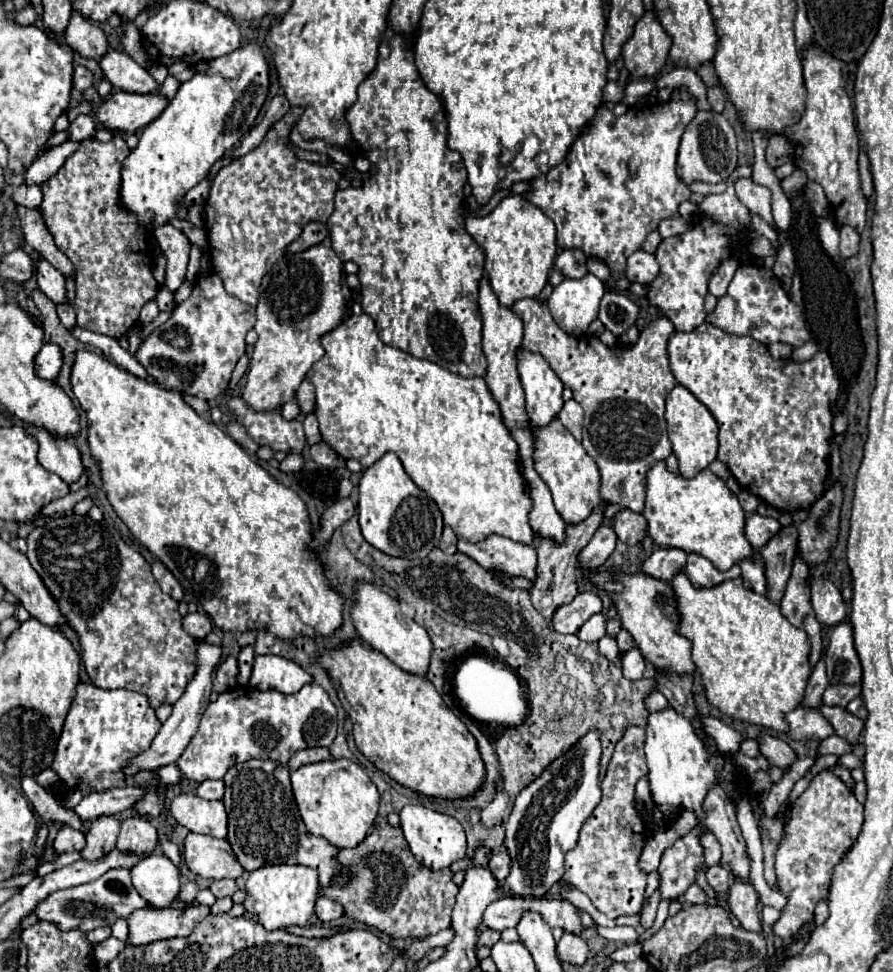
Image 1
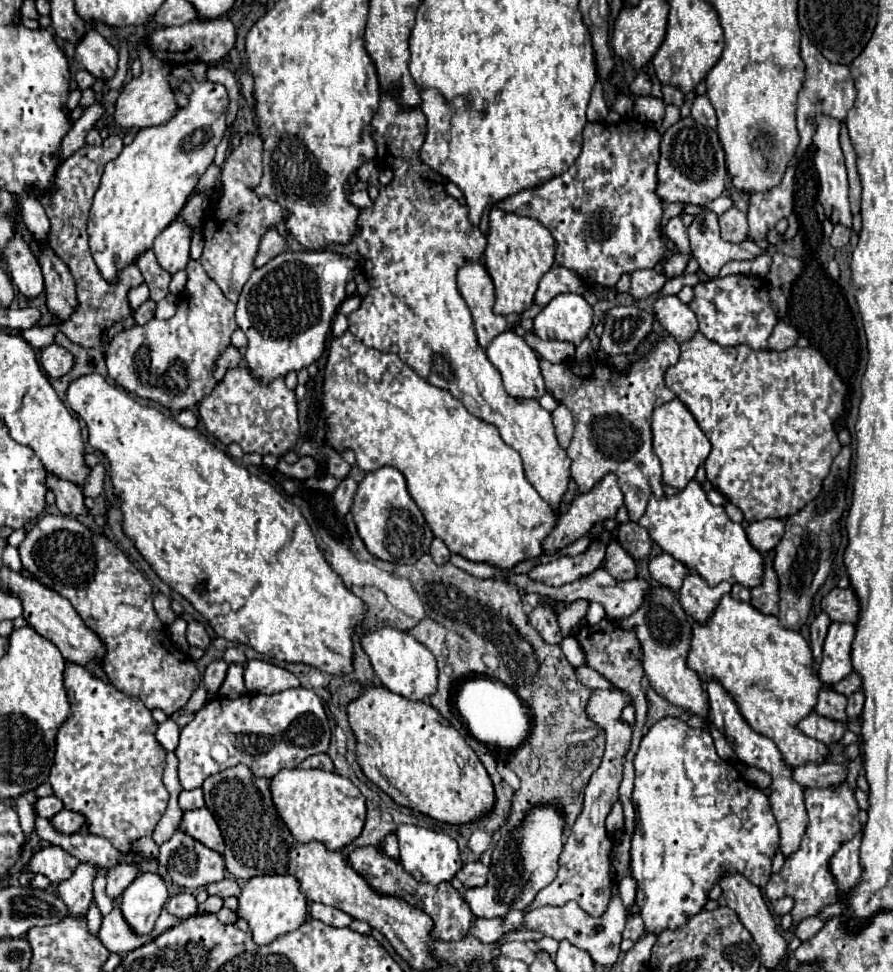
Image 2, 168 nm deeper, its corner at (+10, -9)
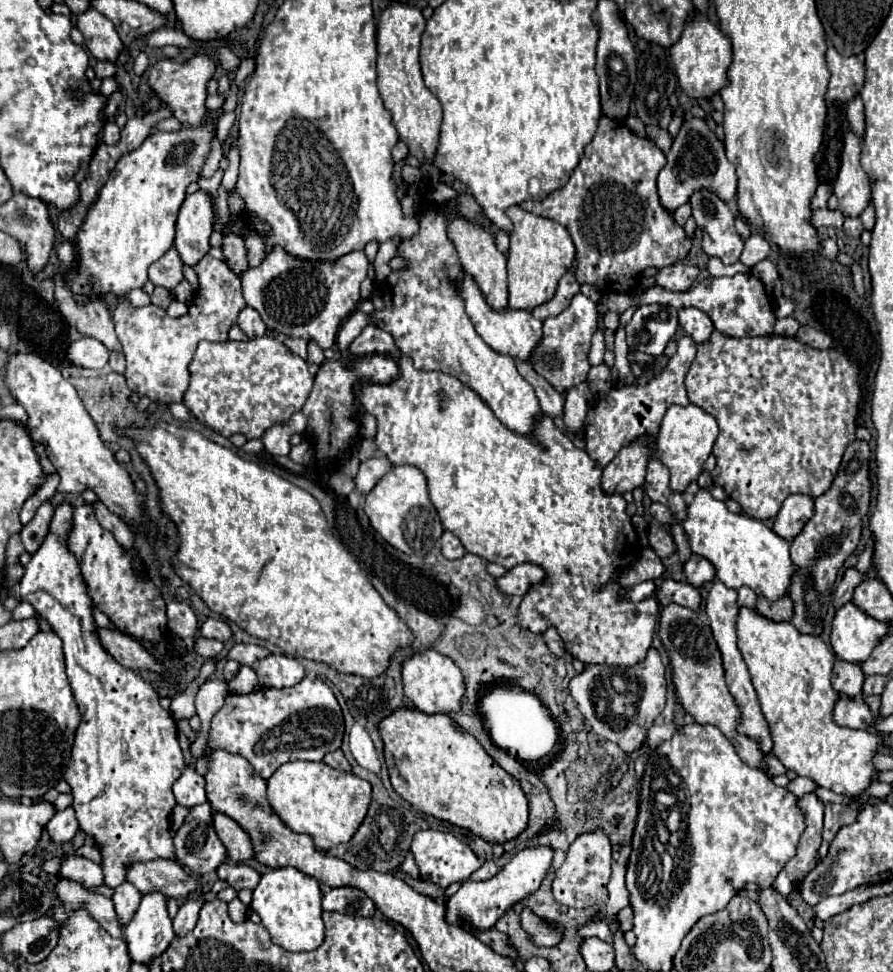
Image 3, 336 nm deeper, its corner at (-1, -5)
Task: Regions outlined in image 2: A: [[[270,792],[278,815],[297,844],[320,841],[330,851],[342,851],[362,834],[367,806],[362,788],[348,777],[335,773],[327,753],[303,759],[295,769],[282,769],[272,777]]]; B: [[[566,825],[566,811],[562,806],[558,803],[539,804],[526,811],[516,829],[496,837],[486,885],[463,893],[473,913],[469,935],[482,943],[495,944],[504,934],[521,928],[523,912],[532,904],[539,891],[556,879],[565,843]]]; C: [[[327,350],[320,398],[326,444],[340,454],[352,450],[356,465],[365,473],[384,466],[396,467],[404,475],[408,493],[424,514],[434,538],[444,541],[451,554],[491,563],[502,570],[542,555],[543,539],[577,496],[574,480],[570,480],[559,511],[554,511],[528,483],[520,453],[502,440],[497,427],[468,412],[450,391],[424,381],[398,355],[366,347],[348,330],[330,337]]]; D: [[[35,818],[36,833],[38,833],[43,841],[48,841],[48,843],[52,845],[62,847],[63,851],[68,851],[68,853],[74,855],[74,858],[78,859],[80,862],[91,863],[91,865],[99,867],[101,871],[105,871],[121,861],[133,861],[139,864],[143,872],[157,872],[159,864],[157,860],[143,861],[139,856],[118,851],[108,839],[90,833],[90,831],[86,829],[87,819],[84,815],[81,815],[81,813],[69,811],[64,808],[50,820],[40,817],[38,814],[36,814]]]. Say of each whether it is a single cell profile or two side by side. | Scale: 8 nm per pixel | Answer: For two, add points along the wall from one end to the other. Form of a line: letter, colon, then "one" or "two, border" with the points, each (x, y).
A: two, border (298, 768), (315, 767), (334, 772)
B: two, border (522, 912), (518, 909), (512, 909), (503, 916), (494, 918), (473, 916)
C: one
D: two, border (48, 820), (55, 828), (62, 832), (71, 833), (85, 829)

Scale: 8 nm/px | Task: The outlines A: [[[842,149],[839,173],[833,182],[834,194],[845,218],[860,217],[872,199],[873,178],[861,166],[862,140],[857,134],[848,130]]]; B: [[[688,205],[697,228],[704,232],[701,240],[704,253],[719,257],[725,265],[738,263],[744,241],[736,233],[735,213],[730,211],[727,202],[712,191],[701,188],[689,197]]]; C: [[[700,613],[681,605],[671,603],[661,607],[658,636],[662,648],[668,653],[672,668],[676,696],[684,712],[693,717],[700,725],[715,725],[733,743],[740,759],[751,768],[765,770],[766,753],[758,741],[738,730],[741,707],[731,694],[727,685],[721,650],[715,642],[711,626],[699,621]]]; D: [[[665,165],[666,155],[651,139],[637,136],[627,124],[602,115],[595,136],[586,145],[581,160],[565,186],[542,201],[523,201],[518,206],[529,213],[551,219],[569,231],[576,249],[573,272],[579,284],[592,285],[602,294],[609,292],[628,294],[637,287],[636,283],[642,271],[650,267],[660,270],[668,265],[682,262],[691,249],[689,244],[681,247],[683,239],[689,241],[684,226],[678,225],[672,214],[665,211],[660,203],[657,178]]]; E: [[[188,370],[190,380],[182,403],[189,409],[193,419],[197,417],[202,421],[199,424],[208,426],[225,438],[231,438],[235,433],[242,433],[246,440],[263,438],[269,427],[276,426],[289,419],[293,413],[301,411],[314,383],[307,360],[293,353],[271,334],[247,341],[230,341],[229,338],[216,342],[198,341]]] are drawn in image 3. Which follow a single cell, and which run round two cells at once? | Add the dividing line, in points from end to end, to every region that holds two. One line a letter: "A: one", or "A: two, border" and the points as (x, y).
A: one
B: one
C: one
D: one
E: one

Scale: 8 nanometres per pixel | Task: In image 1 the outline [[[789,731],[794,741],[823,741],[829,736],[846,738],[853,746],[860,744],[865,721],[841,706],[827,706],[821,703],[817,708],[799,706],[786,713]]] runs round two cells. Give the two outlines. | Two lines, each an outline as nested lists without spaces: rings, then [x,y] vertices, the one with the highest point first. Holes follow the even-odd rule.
[[[821,703],[819,709],[824,718],[832,723],[835,735],[846,738],[855,747],[860,744],[865,721],[862,721],[855,714],[851,714],[845,707],[827,706]]]
[[[799,706],[795,710],[786,713],[789,731],[787,735],[794,741],[823,741],[829,736],[835,735],[832,723],[820,712],[819,707],[807,708]]]

